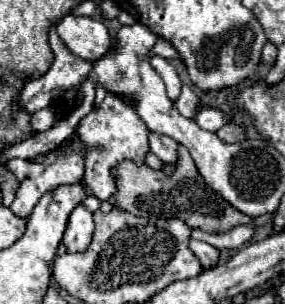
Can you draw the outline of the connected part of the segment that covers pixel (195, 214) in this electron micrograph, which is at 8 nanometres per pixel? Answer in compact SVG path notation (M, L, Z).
M181 144L177 148L179 148L179 164L171 170L153 170L145 164L141 164L141 166L131 164L129 160L119 164L119 168L115 170L117 206L135 216L153 216L153 218L161 216L165 220L181 218L189 228L199 228L199 230L205 230L211 234L227 232L239 224L251 224L253 218L231 208L231 204L227 204L217 192L213 192L205 184L205 180L193 166L193 158L187 152L187 148Z

